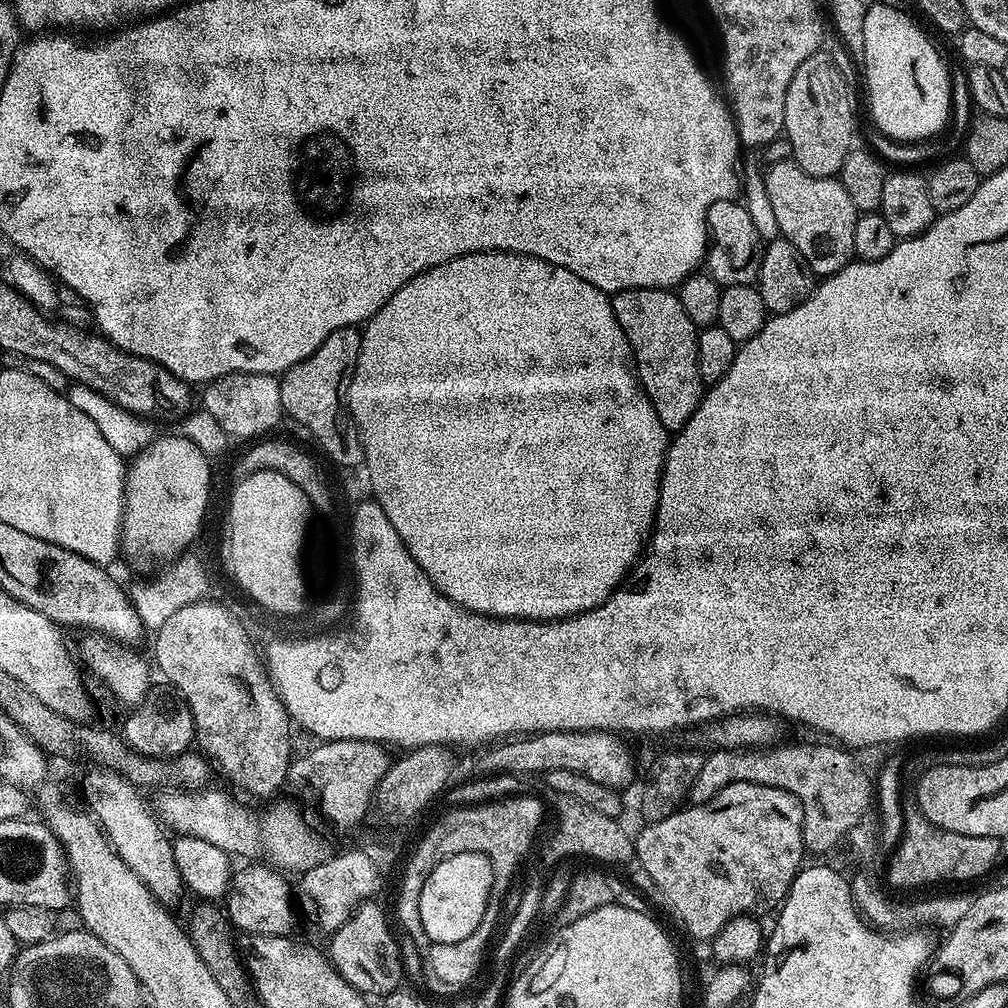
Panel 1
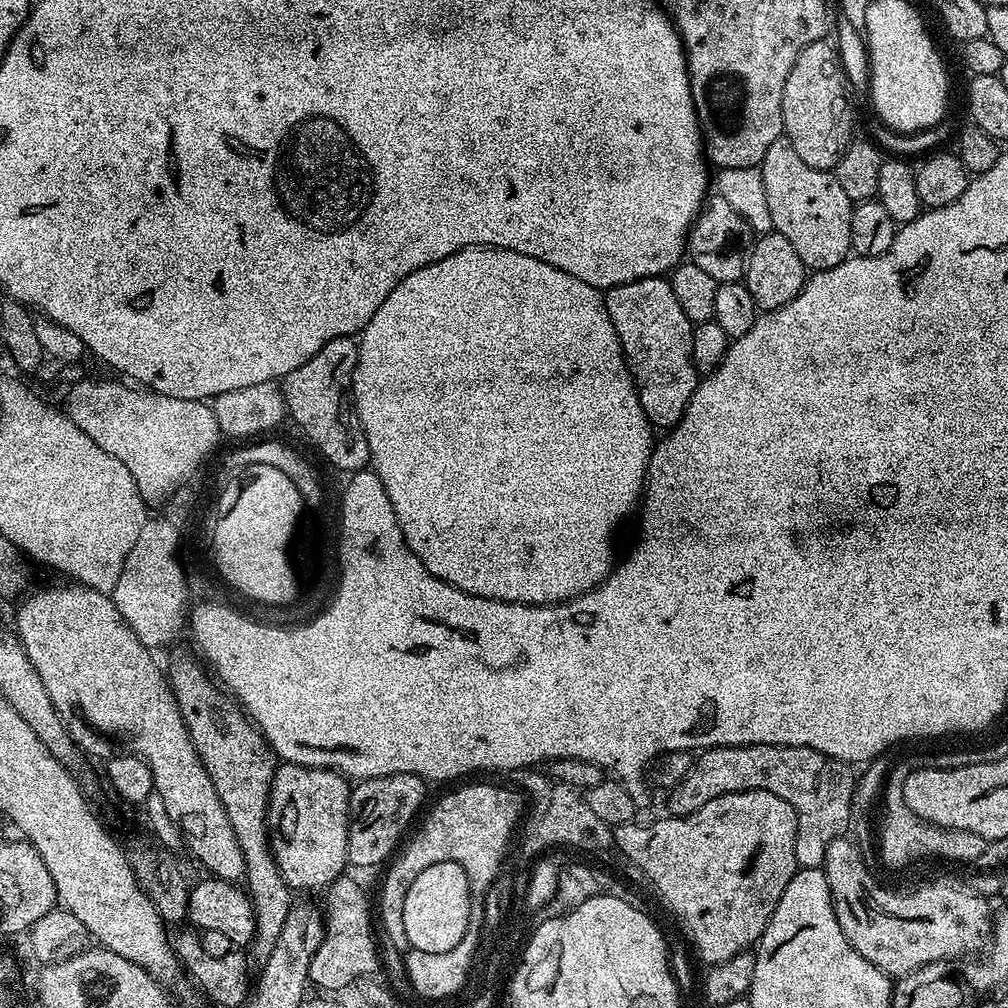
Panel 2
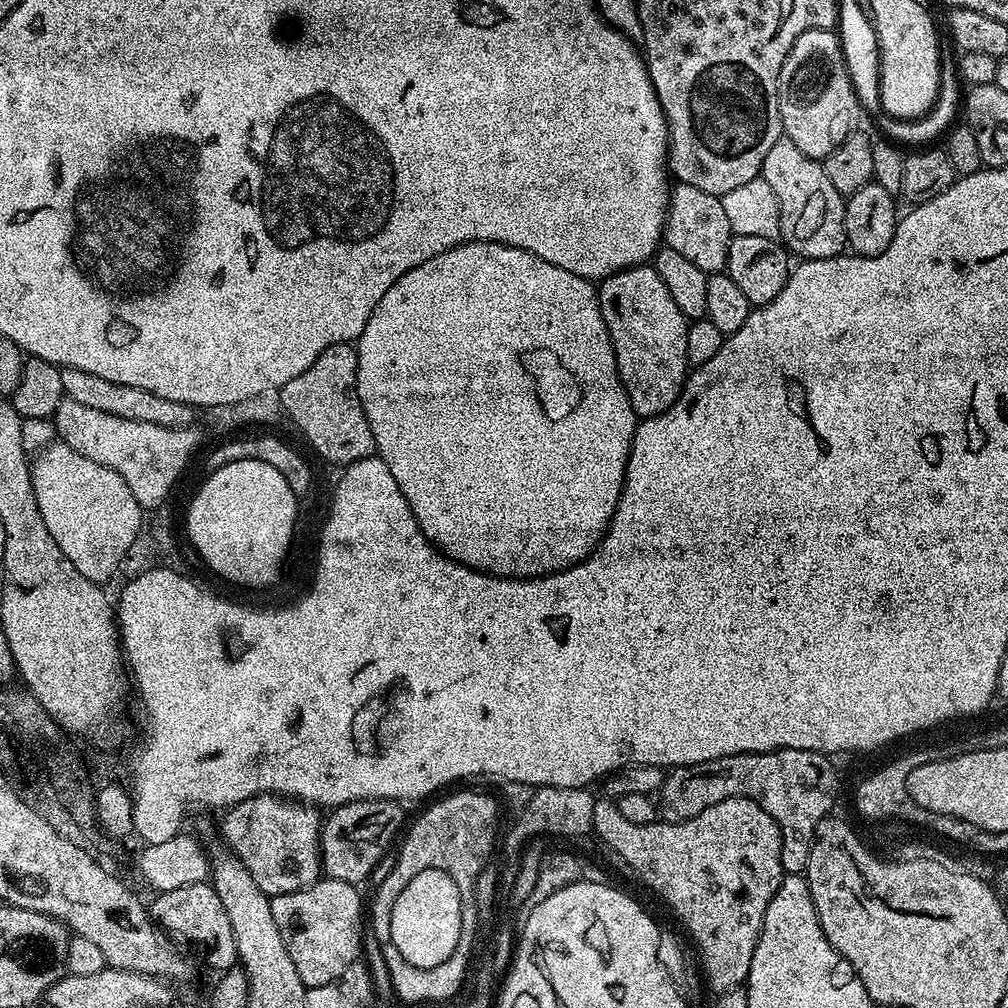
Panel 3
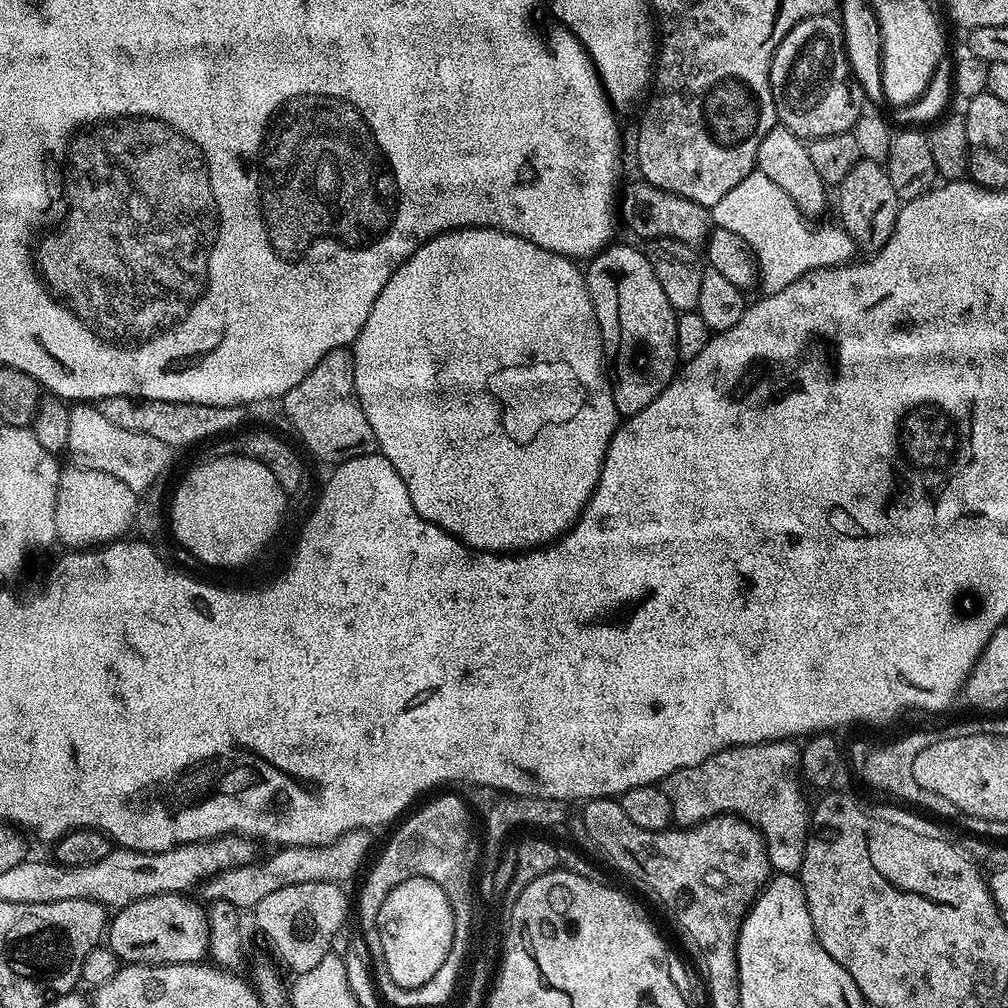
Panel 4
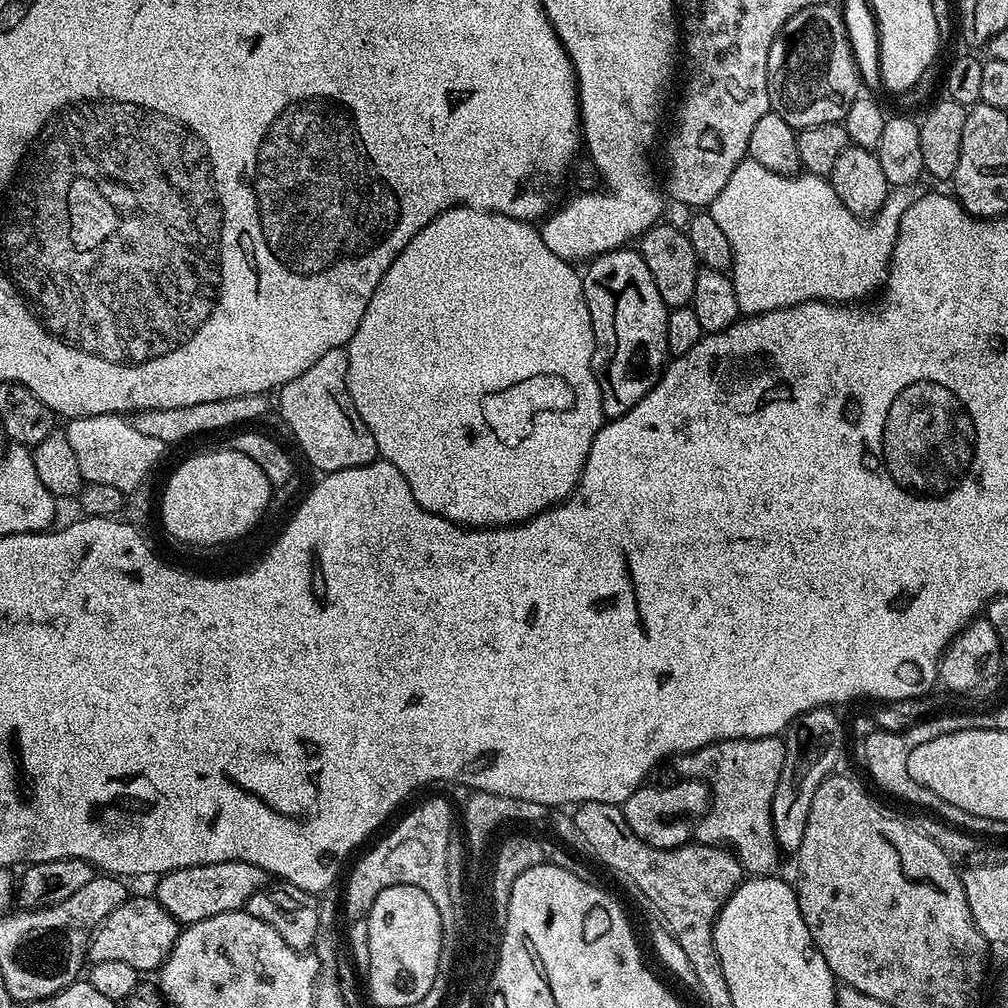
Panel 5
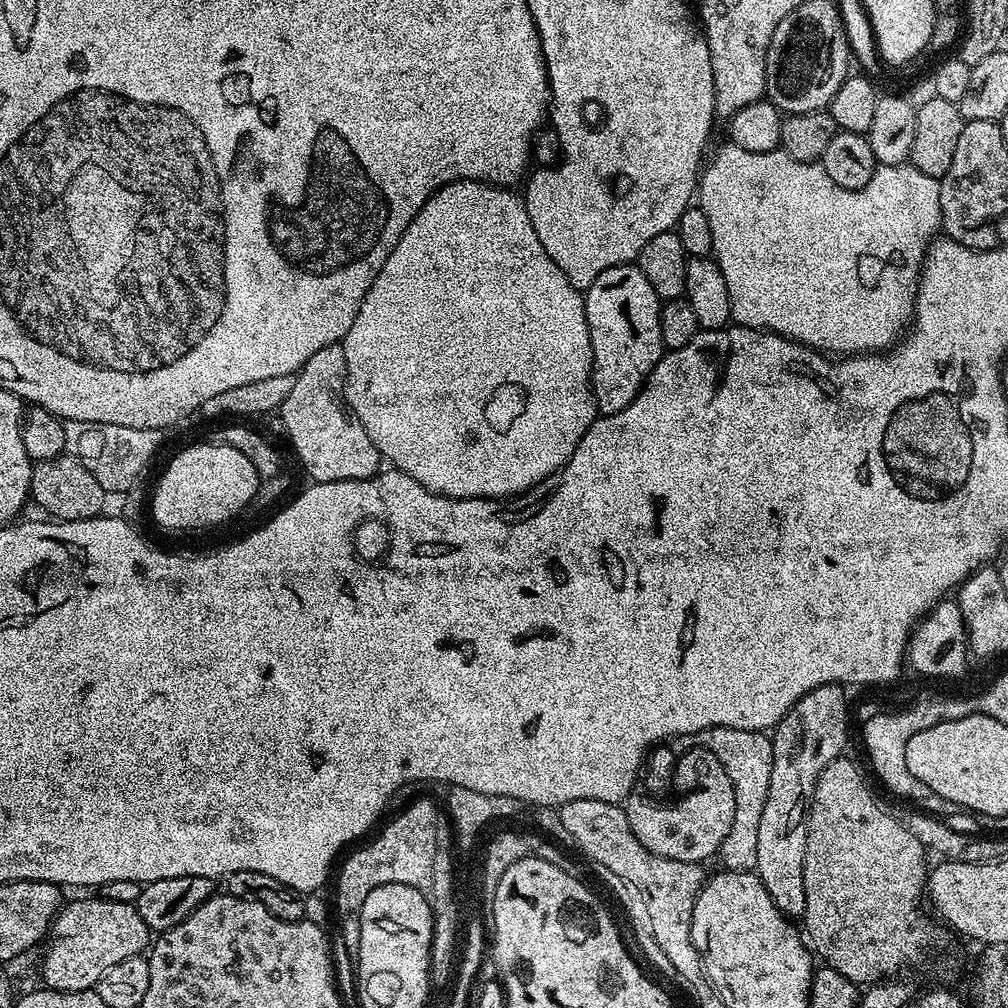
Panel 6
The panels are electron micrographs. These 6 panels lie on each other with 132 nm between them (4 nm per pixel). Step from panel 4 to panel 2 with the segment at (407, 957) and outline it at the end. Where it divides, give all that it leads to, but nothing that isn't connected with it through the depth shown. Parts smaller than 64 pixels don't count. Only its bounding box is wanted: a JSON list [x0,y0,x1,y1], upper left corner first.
[402,862,472,954]

